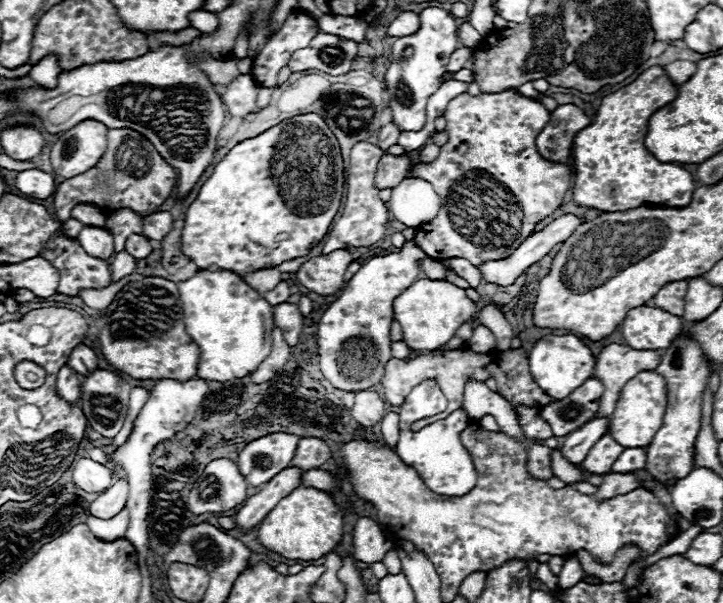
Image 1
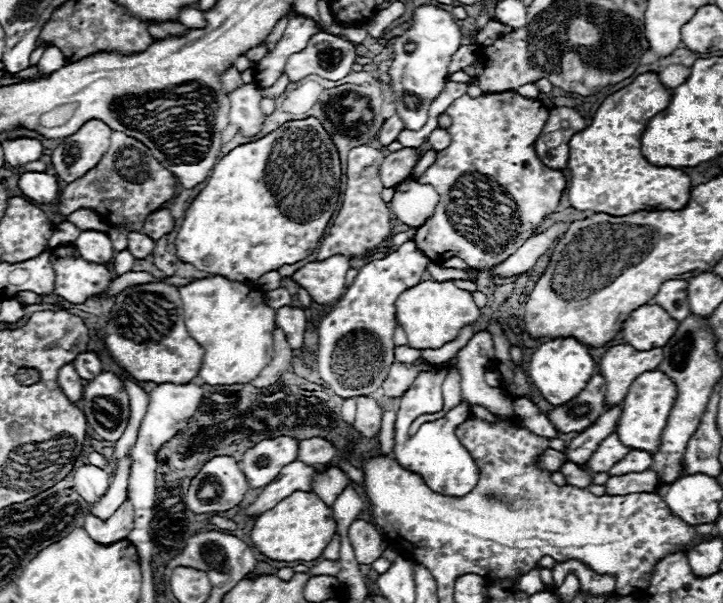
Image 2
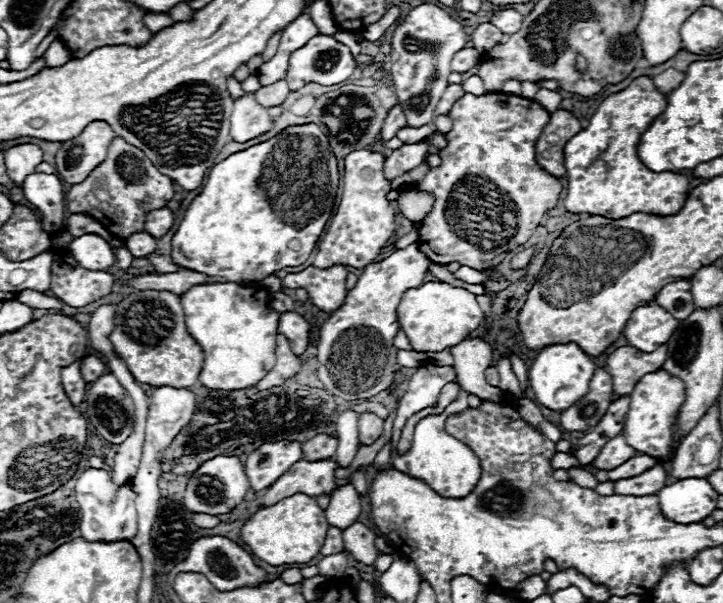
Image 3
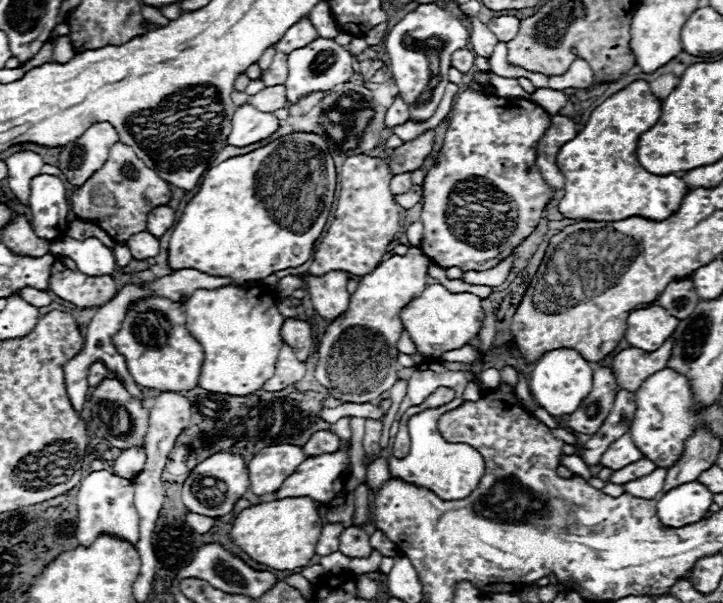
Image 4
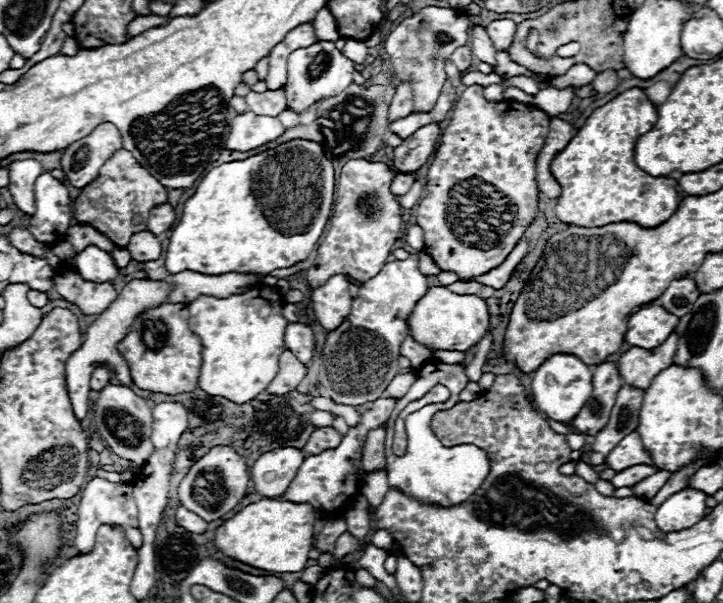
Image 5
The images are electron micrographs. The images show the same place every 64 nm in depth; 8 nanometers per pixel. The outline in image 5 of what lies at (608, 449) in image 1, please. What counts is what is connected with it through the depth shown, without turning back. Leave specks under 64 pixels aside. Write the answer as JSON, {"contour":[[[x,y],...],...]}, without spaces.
{"contour":[[[632,432],[630,436],[624,436],[606,456],[606,464],[612,470],[622,470],[622,468],[630,468],[634,464],[652,464],[652,458],[648,456],[648,452],[644,450],[640,436],[636,432]]]}

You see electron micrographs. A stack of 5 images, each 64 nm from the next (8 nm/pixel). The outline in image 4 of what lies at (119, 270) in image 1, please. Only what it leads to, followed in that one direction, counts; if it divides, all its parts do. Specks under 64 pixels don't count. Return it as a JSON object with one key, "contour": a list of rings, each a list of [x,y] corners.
{"contour":[[[116,244],[114,248],[112,248],[112,252],[114,252],[114,260],[116,260],[116,264],[118,266],[128,266],[130,264],[130,260],[132,260],[132,254],[130,254],[130,250],[124,246],[124,244]]]}

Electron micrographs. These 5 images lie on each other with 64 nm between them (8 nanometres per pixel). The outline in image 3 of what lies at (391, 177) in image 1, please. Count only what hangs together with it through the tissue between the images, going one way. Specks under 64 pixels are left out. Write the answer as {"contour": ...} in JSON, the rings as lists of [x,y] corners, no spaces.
{"contour":[[[422,140],[418,144],[404,144],[402,148],[394,150],[386,160],[384,160],[384,176],[386,180],[394,180],[410,170],[414,170],[418,164],[424,162],[428,156],[428,142]]]}

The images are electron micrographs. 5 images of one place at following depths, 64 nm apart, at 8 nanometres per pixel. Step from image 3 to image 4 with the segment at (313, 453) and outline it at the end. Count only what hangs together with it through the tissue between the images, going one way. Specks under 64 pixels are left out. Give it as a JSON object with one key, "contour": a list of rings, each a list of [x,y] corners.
{"contour":[[[320,430],[314,432],[314,436],[302,446],[302,450],[306,452],[306,456],[320,456],[326,452],[336,452],[340,448],[340,438],[328,430]]]}

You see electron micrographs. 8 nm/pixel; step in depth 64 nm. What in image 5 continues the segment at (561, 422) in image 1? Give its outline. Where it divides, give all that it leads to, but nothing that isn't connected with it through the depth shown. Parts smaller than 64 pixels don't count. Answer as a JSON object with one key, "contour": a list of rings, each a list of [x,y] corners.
{"contour":[[[604,362],[596,366],[594,396],[590,396],[586,408],[582,408],[582,412],[578,412],[574,420],[570,420],[570,426],[576,428],[580,434],[588,434],[588,436],[598,434],[610,418],[610,410],[614,406],[620,388],[622,388],[622,378],[618,374],[616,364]]]}

